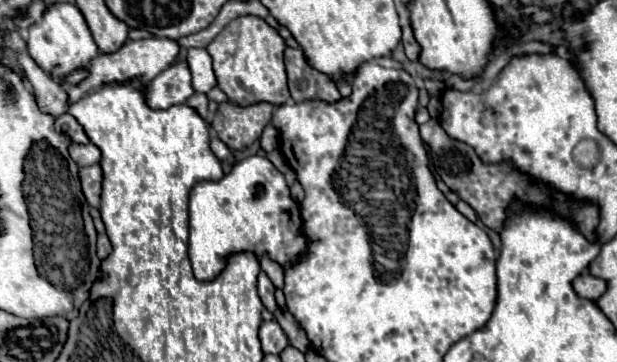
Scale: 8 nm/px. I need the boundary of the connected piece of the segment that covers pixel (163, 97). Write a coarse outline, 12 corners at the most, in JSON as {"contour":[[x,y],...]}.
{"contour":[[178,59],[142,89],[152,109],[194,93],[188,61]]}

